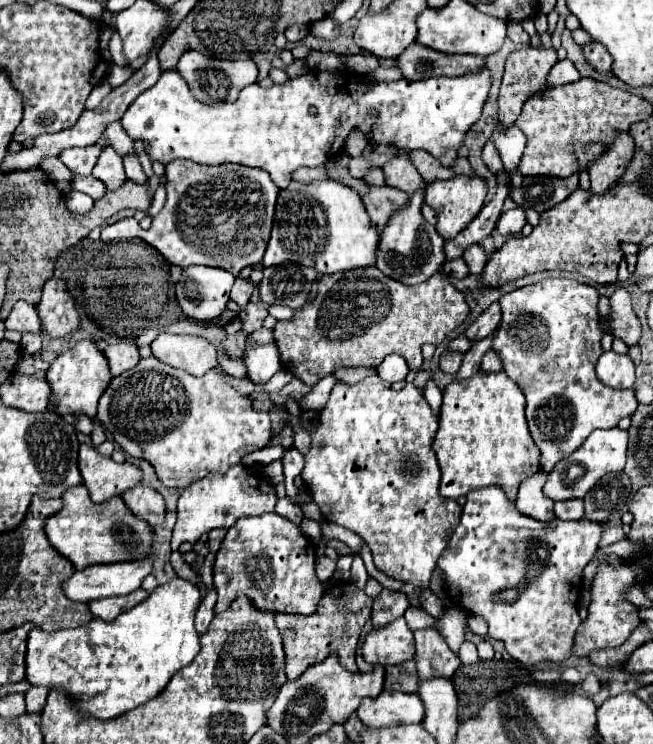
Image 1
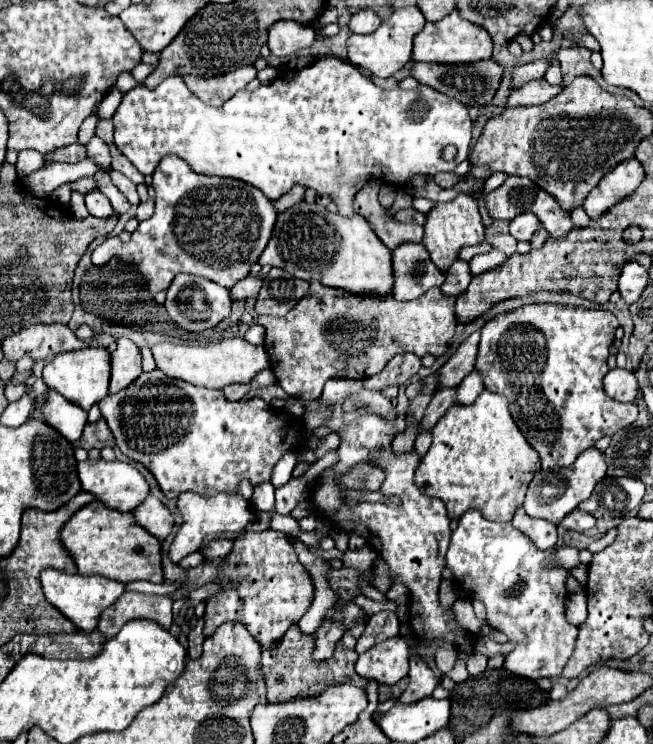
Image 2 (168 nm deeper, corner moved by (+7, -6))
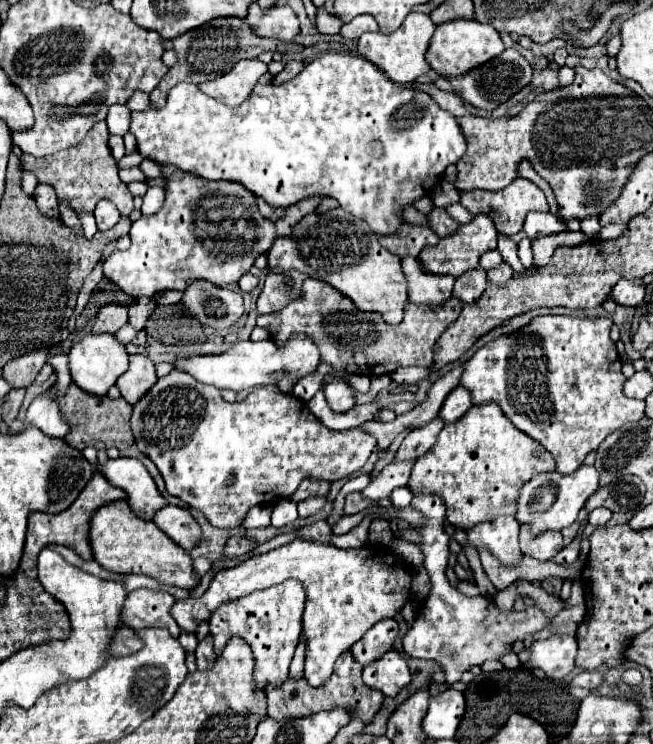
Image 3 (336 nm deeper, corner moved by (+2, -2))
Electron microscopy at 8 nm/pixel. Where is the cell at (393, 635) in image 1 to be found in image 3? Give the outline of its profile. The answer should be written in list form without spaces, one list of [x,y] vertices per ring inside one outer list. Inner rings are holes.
[[[389,650],[383,658],[363,668],[363,682],[373,690],[383,692],[383,696],[397,696],[399,690],[411,682],[411,674],[401,654]]]

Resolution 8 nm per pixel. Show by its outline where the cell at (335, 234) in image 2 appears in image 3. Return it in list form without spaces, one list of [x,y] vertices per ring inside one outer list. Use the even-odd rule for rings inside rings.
[[[343,208],[327,214],[311,212],[305,216],[289,238],[277,238],[267,252],[269,268],[275,272],[299,270],[311,278],[325,280],[347,298],[353,300],[361,312],[379,312],[387,324],[399,324],[407,304],[407,278],[401,268],[401,258],[385,250],[373,230],[353,218]]]

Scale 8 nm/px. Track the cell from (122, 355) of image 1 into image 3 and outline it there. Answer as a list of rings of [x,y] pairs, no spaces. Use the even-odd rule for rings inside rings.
[[[133,354],[129,358],[129,370],[117,380],[117,386],[129,404],[137,404],[149,392],[149,388],[153,388],[155,382],[157,374],[153,362],[147,356]]]

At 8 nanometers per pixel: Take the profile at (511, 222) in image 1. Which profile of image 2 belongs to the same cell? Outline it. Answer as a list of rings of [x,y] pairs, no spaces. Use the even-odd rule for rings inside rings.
[[[524,212],[510,222],[510,234],[516,240],[530,240],[536,228],[538,228],[538,220],[536,216],[532,216],[532,212]]]

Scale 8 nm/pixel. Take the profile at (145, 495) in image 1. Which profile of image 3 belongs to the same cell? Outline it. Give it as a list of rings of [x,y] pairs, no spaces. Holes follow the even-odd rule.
[[[165,506],[161,512],[157,512],[153,522],[187,552],[201,542],[201,526],[185,508]]]

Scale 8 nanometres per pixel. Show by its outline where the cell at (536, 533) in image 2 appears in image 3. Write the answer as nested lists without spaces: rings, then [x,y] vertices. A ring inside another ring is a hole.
[[[521,528],[521,552],[541,562],[551,560],[559,550],[563,550],[563,536],[561,532],[545,532],[537,538],[529,536],[527,528]]]

